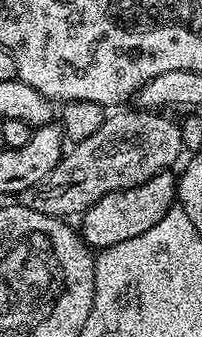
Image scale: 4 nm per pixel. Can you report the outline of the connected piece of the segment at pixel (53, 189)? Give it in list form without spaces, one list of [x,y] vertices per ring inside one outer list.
[[[116,111],[113,115],[105,116],[102,127],[98,127],[98,131],[94,131],[94,135],[90,135],[90,139],[85,141],[77,141],[65,152],[64,158],[58,163],[58,167],[54,167],[54,171],[50,171],[50,175],[46,175],[46,179],[42,179],[42,183],[34,183],[34,187],[30,187],[25,193],[19,194],[19,204],[30,207],[30,211],[38,211],[47,217],[58,217],[61,219],[72,219],[72,216],[83,215],[90,207],[94,207],[94,203],[98,203],[98,199],[102,199],[102,195],[110,195],[114,191],[122,191],[130,187],[138,187],[138,183],[146,183],[146,179],[150,179],[154,175],[171,170],[172,164],[179,159],[180,153],[184,149],[182,135],[180,134],[180,125],[175,121],[172,122],[170,118],[164,117],[168,115],[161,115],[156,111],[135,111],[136,113],[120,113],[124,111]]]

